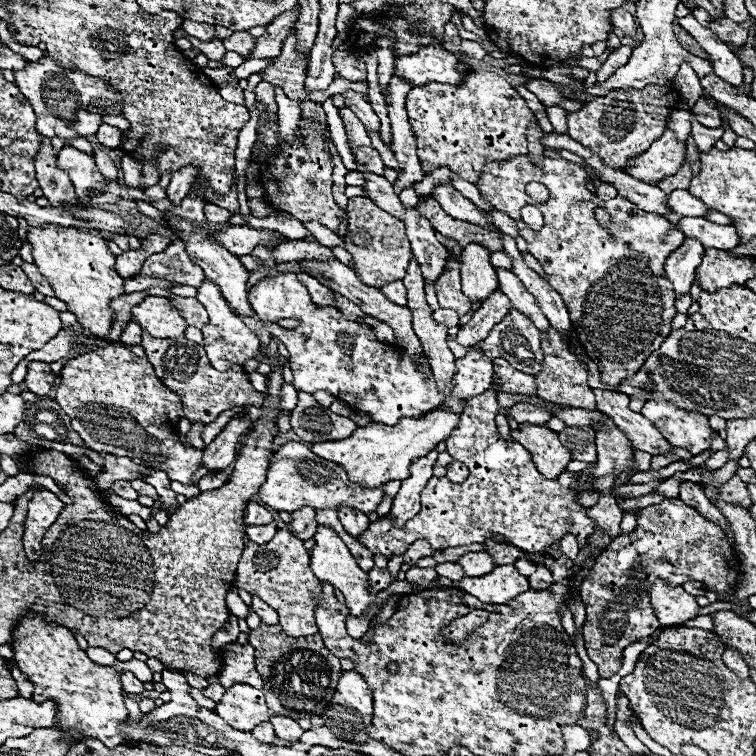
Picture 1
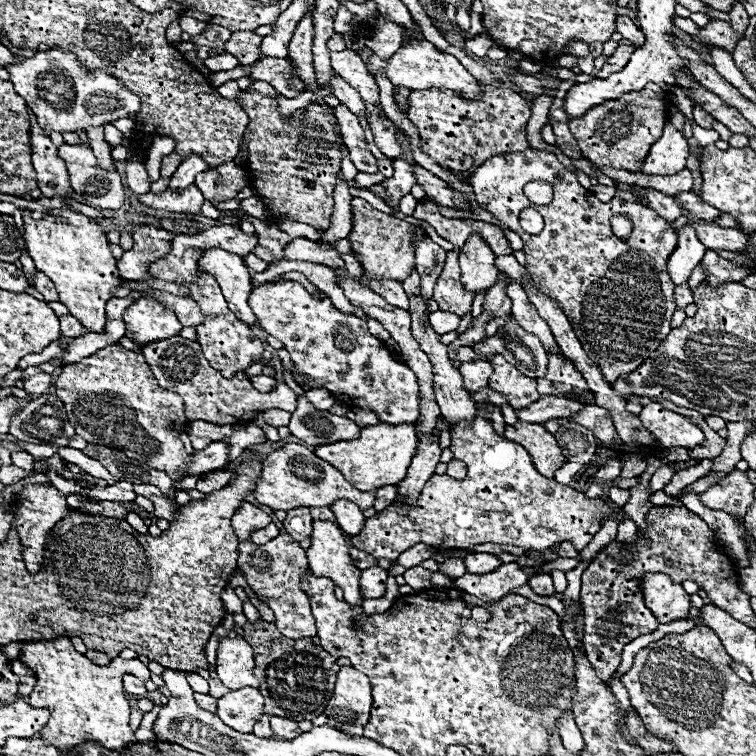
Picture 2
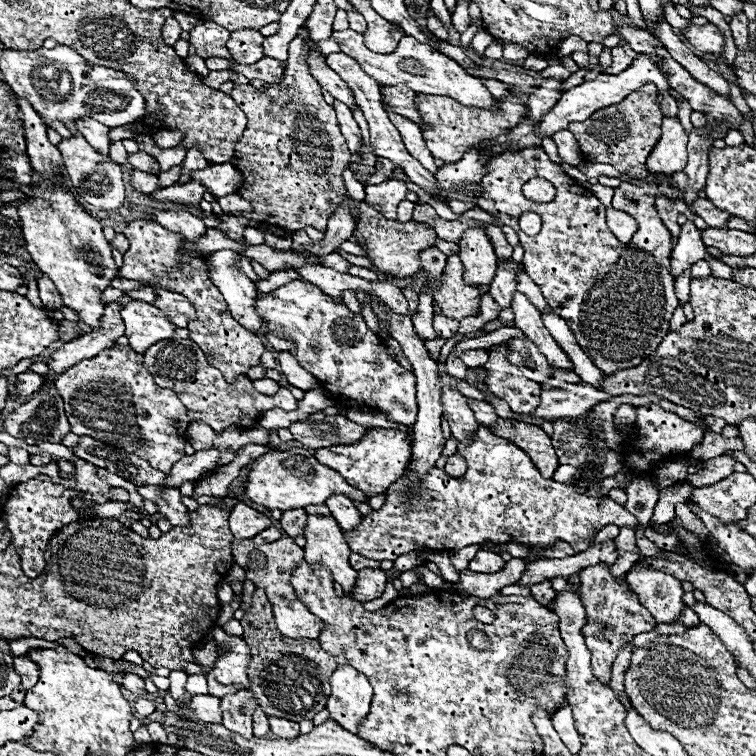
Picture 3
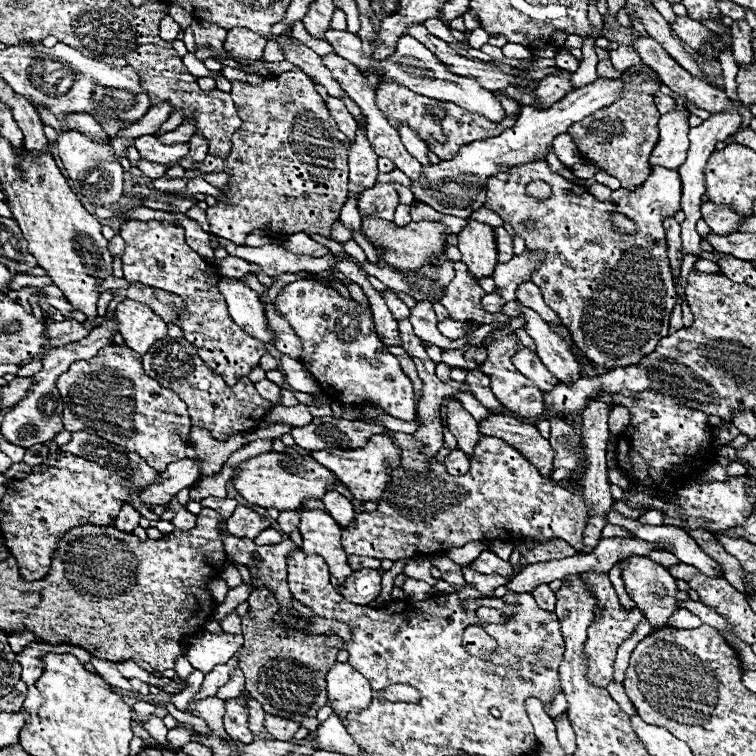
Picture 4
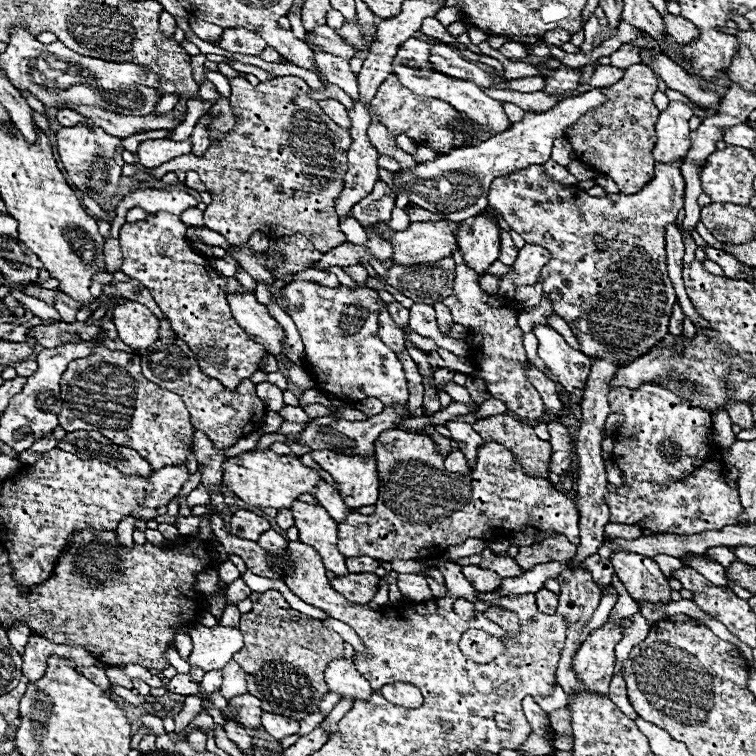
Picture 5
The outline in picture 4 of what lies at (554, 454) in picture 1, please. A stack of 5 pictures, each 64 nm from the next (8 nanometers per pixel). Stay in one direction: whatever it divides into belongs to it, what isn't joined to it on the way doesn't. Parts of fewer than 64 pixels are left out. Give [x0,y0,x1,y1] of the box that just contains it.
[478,414,554,478]

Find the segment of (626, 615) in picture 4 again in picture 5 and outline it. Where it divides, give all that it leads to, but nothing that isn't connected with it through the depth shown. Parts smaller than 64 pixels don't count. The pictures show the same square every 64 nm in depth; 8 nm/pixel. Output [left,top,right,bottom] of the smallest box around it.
[574,618,630,696]

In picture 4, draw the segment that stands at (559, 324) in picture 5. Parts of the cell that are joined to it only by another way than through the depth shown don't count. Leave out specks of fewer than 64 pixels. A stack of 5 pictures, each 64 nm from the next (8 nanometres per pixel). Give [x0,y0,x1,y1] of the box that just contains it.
[516,282,562,324]

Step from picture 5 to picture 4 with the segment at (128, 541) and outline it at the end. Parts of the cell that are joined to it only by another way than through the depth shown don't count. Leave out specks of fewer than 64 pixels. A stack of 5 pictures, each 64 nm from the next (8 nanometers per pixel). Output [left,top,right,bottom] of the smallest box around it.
[114,504,141,533]

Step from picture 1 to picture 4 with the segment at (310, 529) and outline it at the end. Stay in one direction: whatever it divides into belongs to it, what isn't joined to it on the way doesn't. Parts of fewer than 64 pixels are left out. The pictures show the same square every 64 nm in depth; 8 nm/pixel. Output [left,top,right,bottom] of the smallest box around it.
[278,510,300,534]

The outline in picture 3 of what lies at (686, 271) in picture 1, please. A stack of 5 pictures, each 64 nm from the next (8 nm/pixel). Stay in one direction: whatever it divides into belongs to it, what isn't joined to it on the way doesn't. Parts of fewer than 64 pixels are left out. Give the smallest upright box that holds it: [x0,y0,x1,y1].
[672,222,706,278]

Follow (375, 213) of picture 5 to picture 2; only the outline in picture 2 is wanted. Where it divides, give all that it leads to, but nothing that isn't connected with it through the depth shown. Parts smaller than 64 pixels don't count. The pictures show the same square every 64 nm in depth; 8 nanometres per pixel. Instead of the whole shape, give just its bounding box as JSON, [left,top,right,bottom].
[368,130,416,214]

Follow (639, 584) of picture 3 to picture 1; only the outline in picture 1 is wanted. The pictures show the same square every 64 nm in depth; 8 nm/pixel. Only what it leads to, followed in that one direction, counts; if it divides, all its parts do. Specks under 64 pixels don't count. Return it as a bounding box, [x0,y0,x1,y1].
[648,580,700,626]

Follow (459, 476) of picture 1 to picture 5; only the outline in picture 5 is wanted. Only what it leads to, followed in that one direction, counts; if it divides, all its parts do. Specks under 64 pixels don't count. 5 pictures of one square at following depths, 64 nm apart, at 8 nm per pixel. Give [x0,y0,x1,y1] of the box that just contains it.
[444,450,470,474]

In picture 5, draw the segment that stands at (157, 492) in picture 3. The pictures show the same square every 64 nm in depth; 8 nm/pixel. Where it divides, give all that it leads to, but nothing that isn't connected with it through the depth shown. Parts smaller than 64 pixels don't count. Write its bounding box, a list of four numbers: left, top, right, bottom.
[176,516,200,538]

